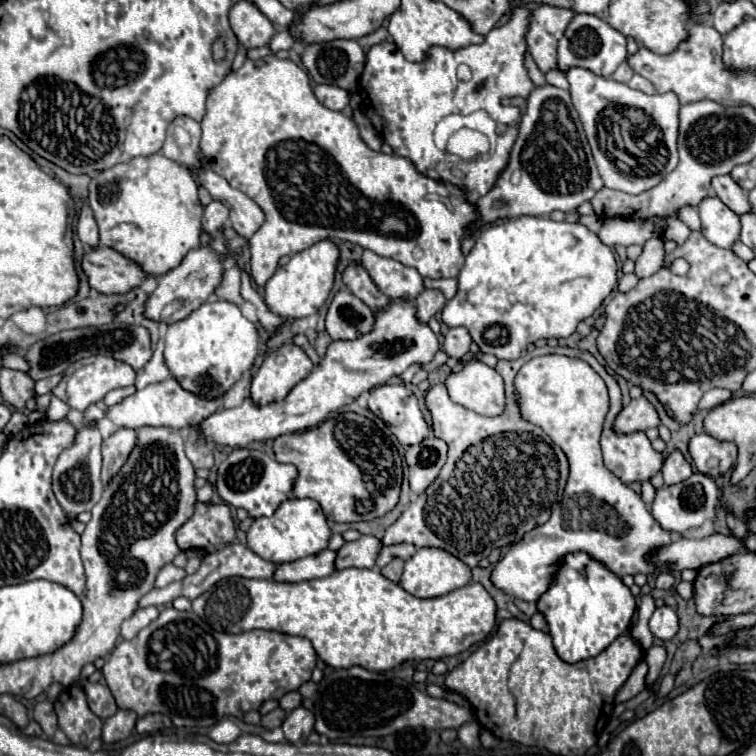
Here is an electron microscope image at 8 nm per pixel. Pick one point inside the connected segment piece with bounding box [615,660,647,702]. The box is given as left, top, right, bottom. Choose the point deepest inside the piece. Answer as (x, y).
(635, 683)

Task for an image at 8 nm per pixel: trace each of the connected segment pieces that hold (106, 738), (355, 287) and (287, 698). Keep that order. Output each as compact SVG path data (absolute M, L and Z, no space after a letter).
M117 710L117 714L113 714L111 718L105 720L103 724L103 742L111 744L111 742L119 742L123 738L127 738L137 722L137 714L131 710Z
M357 262L347 264L347 268L343 270L343 282L357 298L361 298L373 310L377 310L389 302L387 296L375 286L369 272Z
M289 692L289 694L285 694L285 696L279 700L281 708L283 708L283 710L287 710L287 712L291 712L291 710L299 708L299 706L301 706L301 702L303 702L303 696L301 696L299 692Z

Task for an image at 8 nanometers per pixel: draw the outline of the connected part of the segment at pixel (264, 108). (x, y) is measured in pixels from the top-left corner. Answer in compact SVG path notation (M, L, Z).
M267 56L261 60L245 60L245 64L239 70L233 70L231 74L225 76L225 80L213 88L213 92L207 98L207 114L201 120L201 128L203 128L203 136L201 136L201 154L205 156L205 160L209 160L211 170L215 170L217 174L225 176L227 182L245 192L253 202L257 202L257 206L263 210L265 214L265 222L259 226L259 230L251 236L249 240L249 248L251 248L251 278L259 284L259 292L263 292L265 282L275 274L277 264L283 256L287 254L295 254L299 250L309 248L311 244L331 238L331 240L347 240L353 244L359 244L363 248L373 250L379 256L387 256L387 258L395 258L399 262L403 262L405 266L413 266L421 276L427 278L457 278L459 270L465 264L465 254L461 250L461 242L467 234L467 230L479 220L479 212L475 208L473 202L467 200L467 192L459 186L441 182L441 180L433 180L429 176L423 176L421 172L417 172L415 164L403 156L395 156L395 154L383 154L383 152L375 152L371 150L359 136L359 128L355 126L355 122L351 118L347 118L343 112L333 112L329 108L325 108L313 94L311 86L309 86L309 76L307 72L293 64L291 60L279 60L275 56Z

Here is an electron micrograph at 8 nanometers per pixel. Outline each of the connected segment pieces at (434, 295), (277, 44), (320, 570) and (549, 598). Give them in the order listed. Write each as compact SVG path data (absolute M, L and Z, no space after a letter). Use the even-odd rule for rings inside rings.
M425 288L419 296L417 296L417 316L419 316L419 320L423 320L423 322L429 322L429 318L433 318L435 316L435 312L437 310L441 310L443 306L445 306L445 296L443 296L443 292L441 290L429 290L429 288Z
M285 28L285 30L281 30L281 32L277 32L277 34L273 36L273 40L269 42L269 48L271 48L273 52L279 52L279 50L289 50L295 42L297 42L297 38L295 38L295 36L291 36L289 28Z
M325 548L315 556L295 560L289 564L279 564L275 570L275 580L279 582L303 582L311 578L325 578L335 572L335 550Z
M583 552L565 556L553 586L537 602L537 610L547 618L553 646L559 658L569 664L597 656L617 636L625 634L629 630L635 608L635 598L621 582L621 578Z

